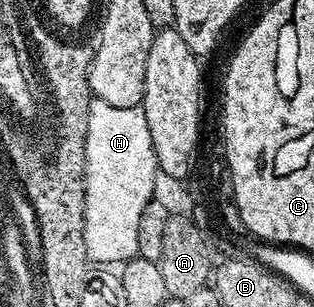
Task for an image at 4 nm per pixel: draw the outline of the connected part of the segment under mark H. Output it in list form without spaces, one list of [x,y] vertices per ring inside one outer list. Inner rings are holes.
[[[100,99],[94,100],[99,106],[99,121],[87,122],[87,136],[83,139],[85,163],[91,165],[111,165],[111,177],[107,177],[105,193],[91,193],[91,225],[89,241],[85,241],[87,258],[95,265],[122,264],[125,257],[136,254],[135,224],[137,222],[137,202],[135,203],[135,183],[131,175],[142,171],[154,173],[159,170],[159,162],[153,153],[153,137],[149,137],[149,125],[145,121],[142,106],[121,109]]]

